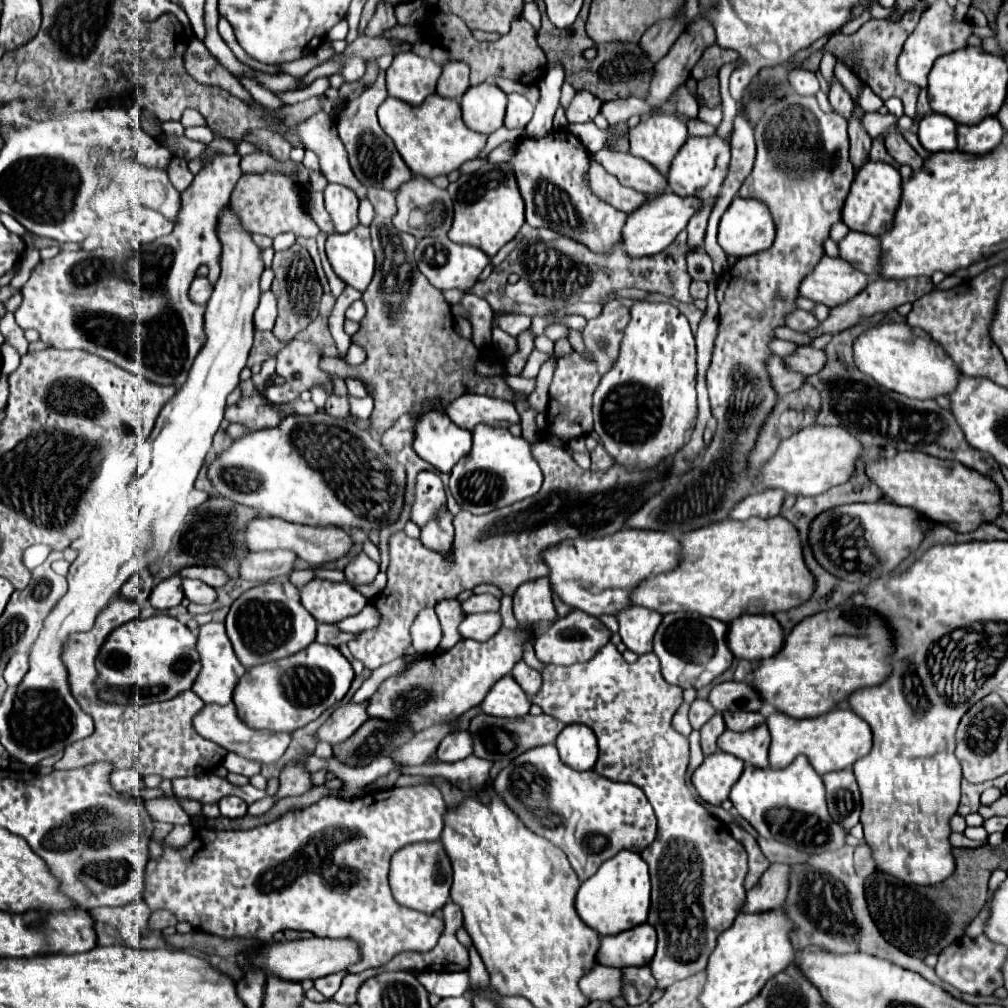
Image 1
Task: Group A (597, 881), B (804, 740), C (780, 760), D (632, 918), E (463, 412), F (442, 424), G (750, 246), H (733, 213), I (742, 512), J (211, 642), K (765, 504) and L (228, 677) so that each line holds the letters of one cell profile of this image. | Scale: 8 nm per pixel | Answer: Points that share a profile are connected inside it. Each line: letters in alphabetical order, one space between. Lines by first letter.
A D
B C
E
F
G H
I K
J L

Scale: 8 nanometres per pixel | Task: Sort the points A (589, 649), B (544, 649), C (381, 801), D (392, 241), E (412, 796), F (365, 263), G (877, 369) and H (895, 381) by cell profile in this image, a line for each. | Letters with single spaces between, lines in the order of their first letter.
A B
C E
D
F
G H

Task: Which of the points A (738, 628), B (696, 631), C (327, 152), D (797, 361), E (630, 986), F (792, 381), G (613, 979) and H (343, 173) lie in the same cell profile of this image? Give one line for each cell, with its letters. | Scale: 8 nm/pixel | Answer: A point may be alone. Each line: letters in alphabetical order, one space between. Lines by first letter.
A
B
C H
D
E
F
G

